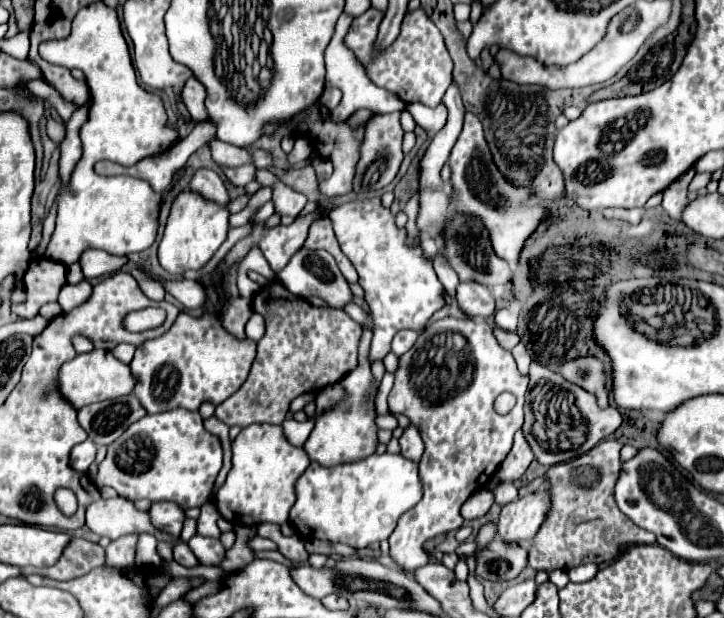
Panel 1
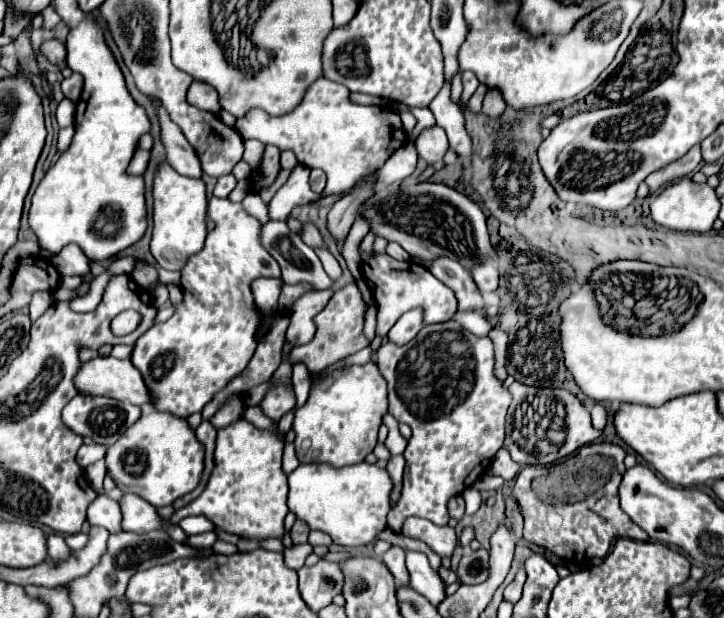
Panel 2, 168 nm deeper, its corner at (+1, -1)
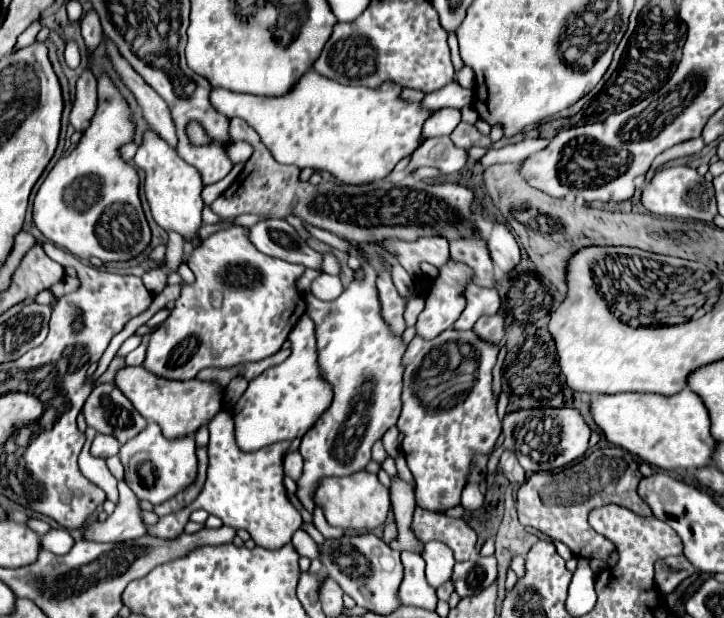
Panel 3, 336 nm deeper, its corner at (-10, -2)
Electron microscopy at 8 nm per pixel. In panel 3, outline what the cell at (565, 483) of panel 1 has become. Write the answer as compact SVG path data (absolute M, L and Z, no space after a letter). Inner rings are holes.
M620 447L598 449L572 467L560 471L532 473L532 477L518 489L518 501L516 501L518 519L524 527L534 527L546 533L548 537L566 543L576 557L606 561L614 551L614 545L588 525L588 513L594 507L606 505L608 501L624 505L638 515L646 517L652 515L650 507L638 495L640 479L642 473L638 471L638 461L628 451ZM544 501L564 501L564 503L544 503Z

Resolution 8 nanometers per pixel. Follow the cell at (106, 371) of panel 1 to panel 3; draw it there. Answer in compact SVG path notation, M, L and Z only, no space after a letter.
M124 367L116 375L116 387L132 401L136 411L148 421L158 423L164 437L176 439L180 435L194 435L202 425L208 425L218 411L224 409L224 387L220 383L202 383L200 379L172 381L152 375L144 367Z

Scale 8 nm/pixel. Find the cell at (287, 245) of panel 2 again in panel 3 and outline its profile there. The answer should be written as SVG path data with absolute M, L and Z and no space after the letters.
M266 219L250 227L252 245L264 255L284 259L288 263L302 263L304 267L320 269L322 255L308 247L304 239L284 219Z

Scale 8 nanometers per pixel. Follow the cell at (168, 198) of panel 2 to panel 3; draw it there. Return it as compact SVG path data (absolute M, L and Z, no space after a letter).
M152 129L144 131L142 145L134 155L134 163L138 169L144 169L144 195L148 199L154 221L166 231L180 233L186 241L198 247L200 239L196 237L196 233L202 225L204 209L204 201L200 197L204 183L200 179L200 173L190 163L180 159L176 149L170 147L164 139L160 139Z

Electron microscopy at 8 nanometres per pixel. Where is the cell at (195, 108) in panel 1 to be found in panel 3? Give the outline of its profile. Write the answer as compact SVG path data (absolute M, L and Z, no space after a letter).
M314 69L306 71L288 91L288 95L280 97L256 97L248 93L234 93L228 89L212 89L210 101L216 111L226 115L228 119L240 117L248 121L248 125L260 135L262 143L272 151L272 157L282 165L296 165L300 169L314 167L330 173L342 183L362 185L386 179L396 163L414 153L414 149L422 143L422 125L434 113L432 109L422 109L422 103L412 103L400 97L402 89L396 83L382 83L376 89L370 87L352 87L342 85Z

